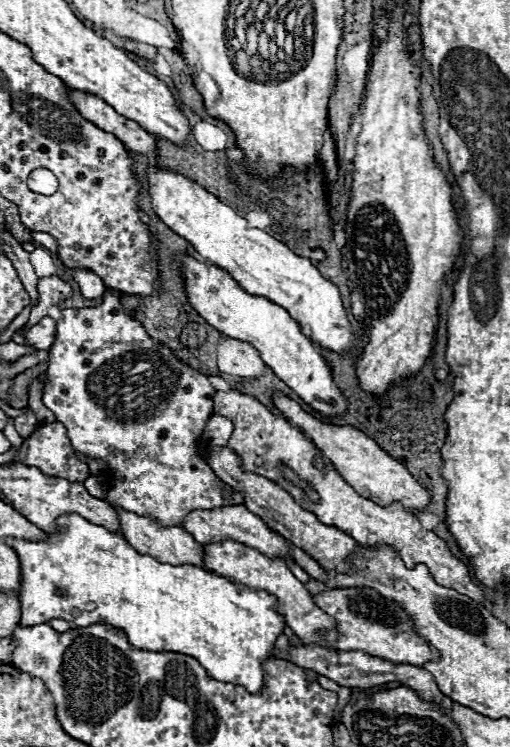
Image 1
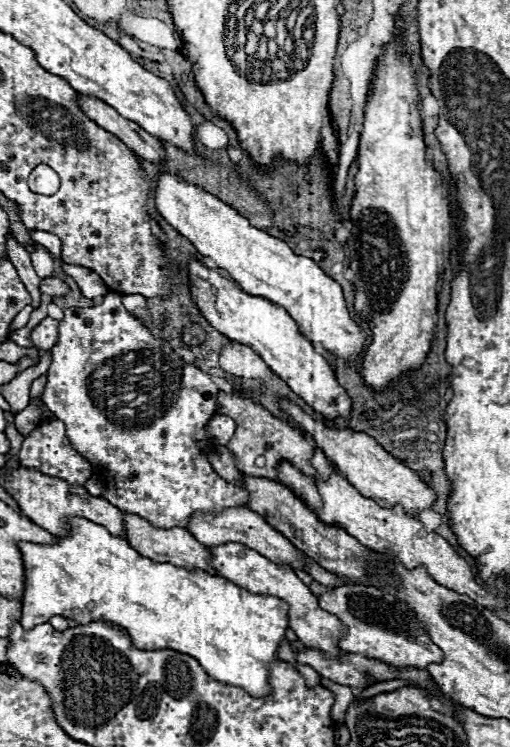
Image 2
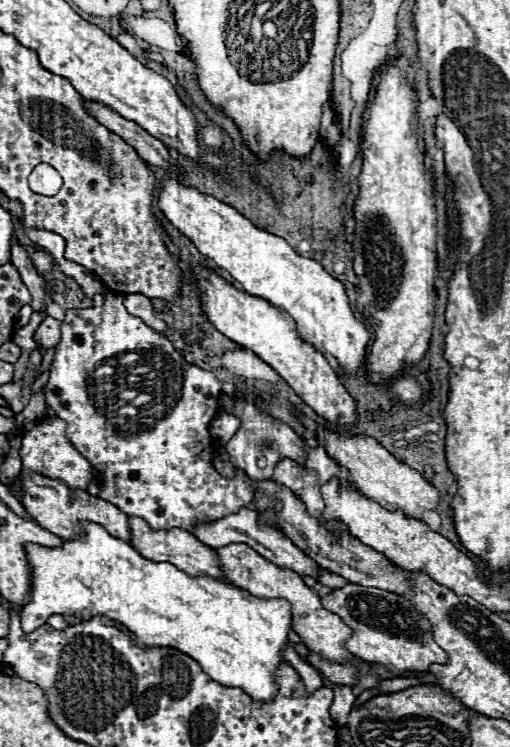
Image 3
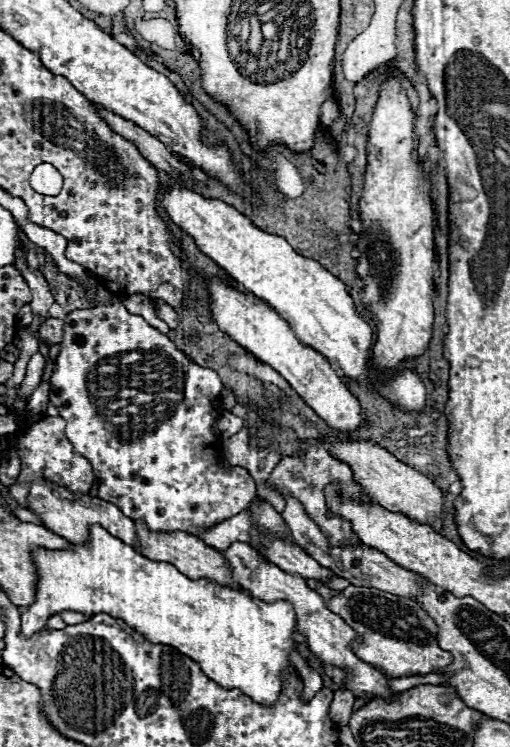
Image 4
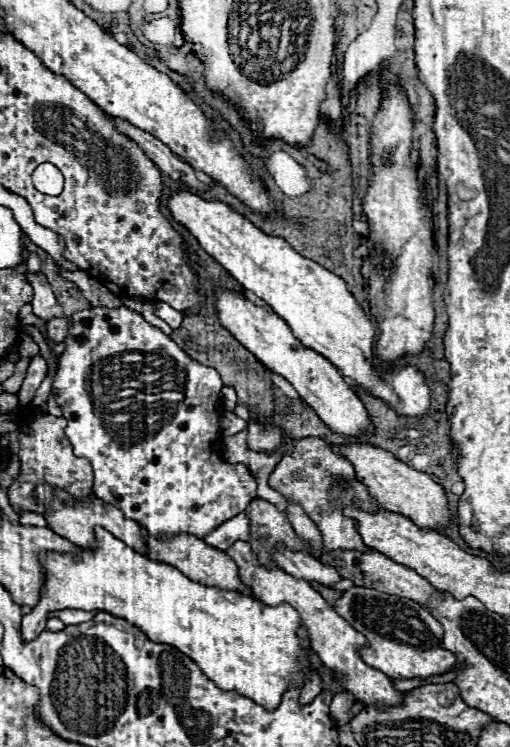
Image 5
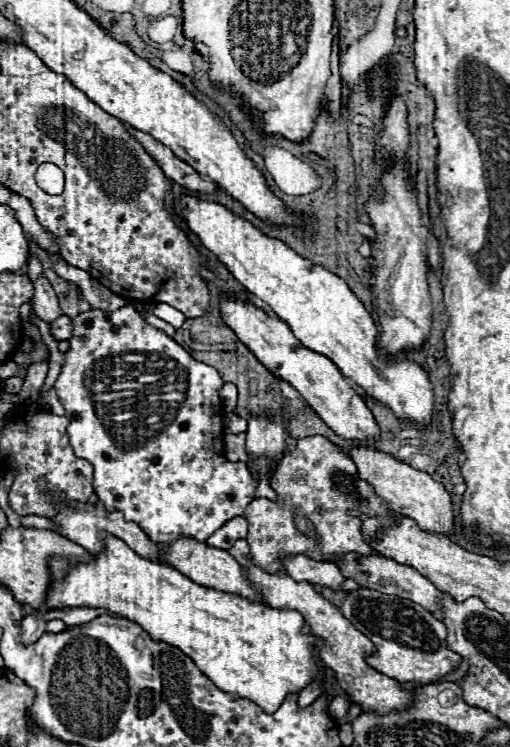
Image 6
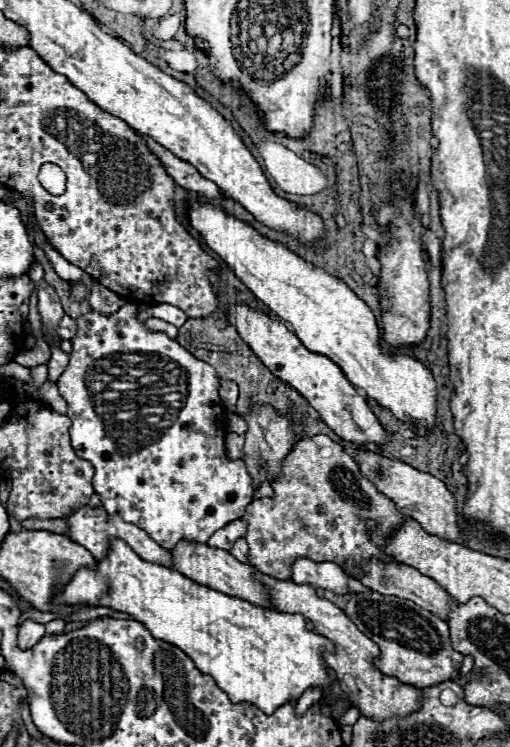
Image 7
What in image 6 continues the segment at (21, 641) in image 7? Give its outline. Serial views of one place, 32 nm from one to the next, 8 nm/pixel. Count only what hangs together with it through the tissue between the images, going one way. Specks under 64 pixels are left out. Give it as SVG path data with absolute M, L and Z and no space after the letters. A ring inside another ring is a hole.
M102 532L104 548L100 554L90 554L90 558L82 564L72 566L70 560L62 560L62 556L54 556L50 560L50 572L54 572L54 584L50 584L50 596L42 602L42 606L34 612L24 616L22 620L22 644L32 644L38 640L46 630L44 614L56 608L104 608L112 614L128 618L136 622L150 634L152 640L172 644L180 648L186 656L194 660L194 664L224 692L230 692L236 698L246 698L258 704L264 712L276 712L278 706L284 702L286 694L300 692L314 680L324 680L318 668L318 650L316 638L310 634L302 634L304 620L298 612L288 608L270 608L260 602L242 598L238 594L220 592L202 584L192 582L176 568L160 562L150 562L138 556L132 548L128 548L122 540Z

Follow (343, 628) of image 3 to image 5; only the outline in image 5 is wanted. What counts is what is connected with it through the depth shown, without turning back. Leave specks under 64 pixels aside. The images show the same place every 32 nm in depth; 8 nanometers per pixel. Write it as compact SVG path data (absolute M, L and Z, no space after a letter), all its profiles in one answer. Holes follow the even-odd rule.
M234 542L226 554L234 560L238 566L238 578L242 580L244 586L252 590L252 594L262 600L264 604L282 604L288 602L298 614L300 614L300 628L306 630L310 638L310 648L318 654L318 658L324 662L324 666L340 672L348 680L352 680L352 686L344 686L344 690L352 692L356 700L362 700L364 704L380 704L380 706L394 706L402 702L402 692L394 690L392 680L382 674L380 670L368 666L362 662L358 650L366 646L366 638L356 632L342 616L338 616L332 606L316 592L310 588L306 580L294 580L294 576L286 574L280 568L268 568L258 562L256 554L252 552L248 542Z

